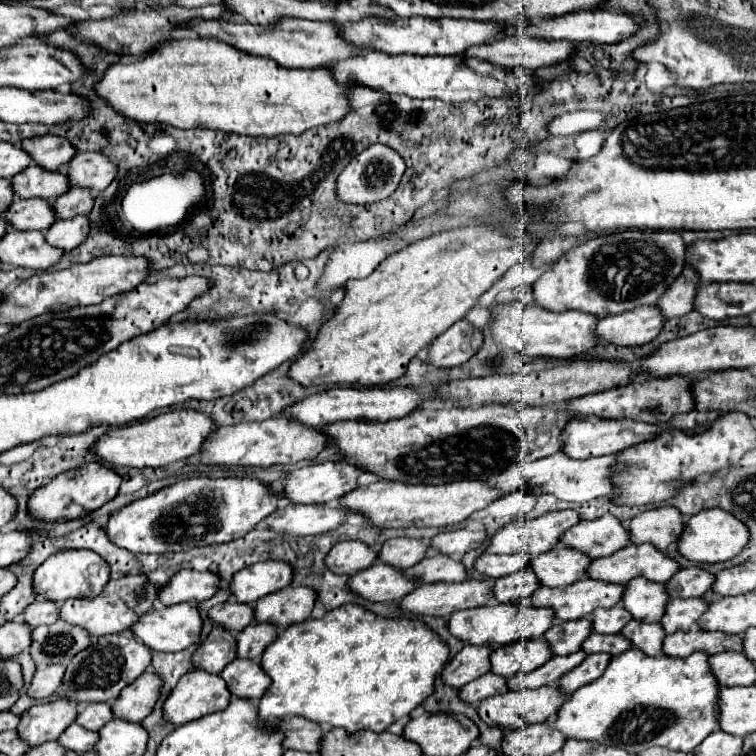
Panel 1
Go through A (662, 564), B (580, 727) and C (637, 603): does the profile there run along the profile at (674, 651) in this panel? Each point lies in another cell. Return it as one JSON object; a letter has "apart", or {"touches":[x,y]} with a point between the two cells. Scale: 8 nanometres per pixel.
{"A":"apart","B":{"touches":[687,655]},"C":"apart"}

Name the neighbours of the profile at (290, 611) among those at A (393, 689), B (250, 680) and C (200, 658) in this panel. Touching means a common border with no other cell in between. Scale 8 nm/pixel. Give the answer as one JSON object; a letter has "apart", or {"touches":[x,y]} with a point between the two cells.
{"A":{"touches":[294,623]},"B":"apart","C":"apart"}

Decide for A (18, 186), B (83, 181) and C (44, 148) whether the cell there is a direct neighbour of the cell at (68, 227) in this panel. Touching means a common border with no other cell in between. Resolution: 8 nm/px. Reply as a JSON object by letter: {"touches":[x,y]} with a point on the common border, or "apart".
{"A":"apart","B":"apart","C":"apart"}

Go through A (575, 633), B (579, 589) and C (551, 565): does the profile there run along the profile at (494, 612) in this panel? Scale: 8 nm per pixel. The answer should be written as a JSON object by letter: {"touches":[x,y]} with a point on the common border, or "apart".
{"A":{"touches":[547,629]},"B":{"touches":[543,607]},"C":"apart"}

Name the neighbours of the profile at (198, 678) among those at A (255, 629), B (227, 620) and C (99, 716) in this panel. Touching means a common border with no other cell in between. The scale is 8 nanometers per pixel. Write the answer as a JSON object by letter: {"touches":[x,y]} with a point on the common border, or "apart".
{"A":"apart","B":"apart","C":"apart"}

